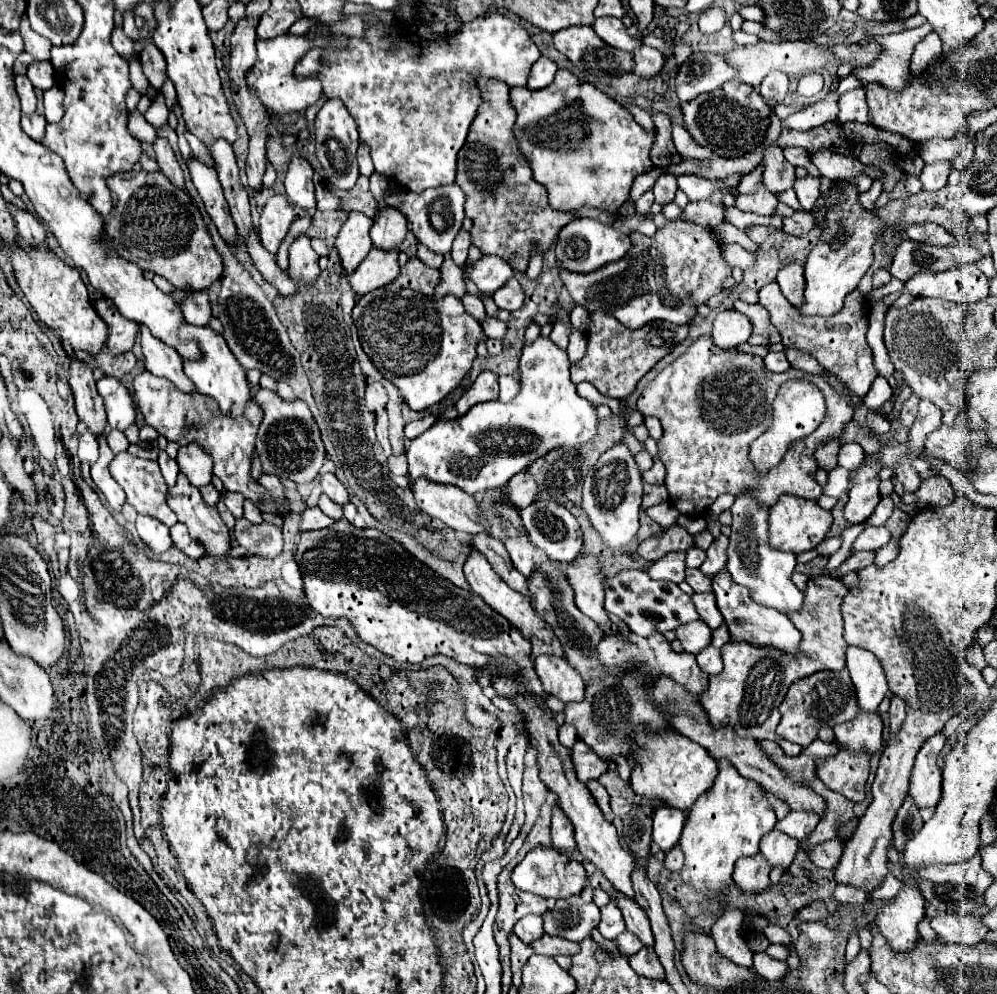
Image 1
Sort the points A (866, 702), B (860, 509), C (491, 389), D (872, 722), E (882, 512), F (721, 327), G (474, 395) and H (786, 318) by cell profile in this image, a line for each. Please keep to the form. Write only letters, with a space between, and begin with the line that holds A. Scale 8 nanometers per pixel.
A
B
C G
D
E
F
H

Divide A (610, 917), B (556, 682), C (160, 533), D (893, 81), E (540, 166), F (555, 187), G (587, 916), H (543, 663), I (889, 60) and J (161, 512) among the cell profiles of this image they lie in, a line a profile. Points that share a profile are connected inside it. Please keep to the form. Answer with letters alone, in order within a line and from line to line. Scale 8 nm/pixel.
A
B H
C
D I
E F
G
J

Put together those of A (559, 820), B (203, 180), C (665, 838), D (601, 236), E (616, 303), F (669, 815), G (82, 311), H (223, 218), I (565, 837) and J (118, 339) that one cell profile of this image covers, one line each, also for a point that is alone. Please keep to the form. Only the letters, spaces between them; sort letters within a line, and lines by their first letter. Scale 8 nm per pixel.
A I
B H
C F
D
E
G
J

